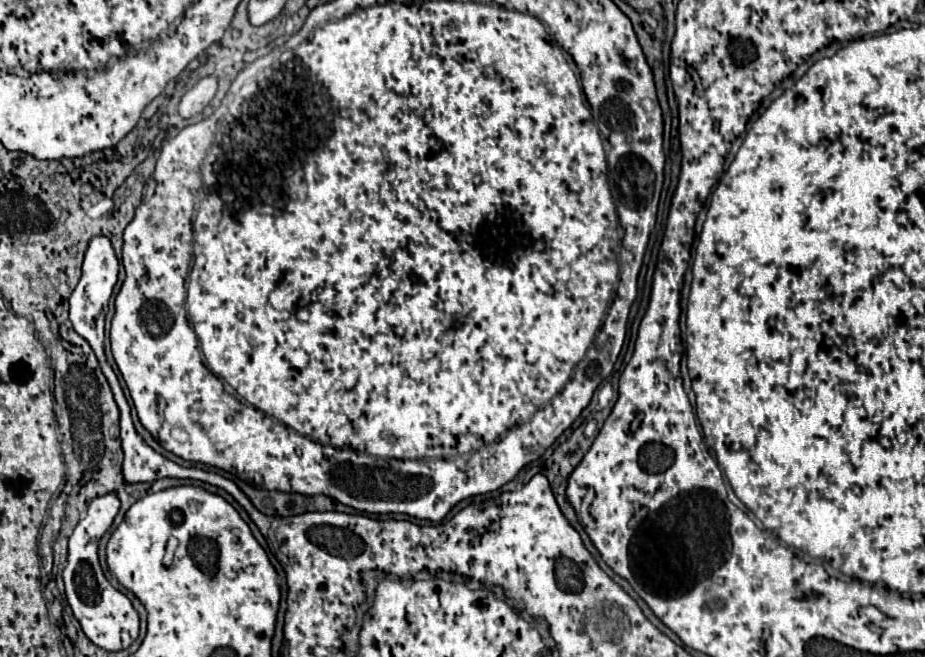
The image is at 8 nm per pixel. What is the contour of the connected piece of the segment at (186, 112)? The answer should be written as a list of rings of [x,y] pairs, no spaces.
[[[204,76],[204,78],[200,78],[198,84],[196,84],[194,88],[190,88],[190,90],[184,94],[184,98],[180,100],[180,108],[178,108],[180,116],[190,118],[190,116],[194,116],[196,112],[202,112],[202,110],[210,104],[210,100],[214,98],[216,90],[218,90],[218,80],[216,80],[214,76]]]

